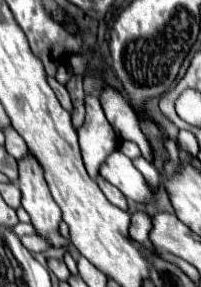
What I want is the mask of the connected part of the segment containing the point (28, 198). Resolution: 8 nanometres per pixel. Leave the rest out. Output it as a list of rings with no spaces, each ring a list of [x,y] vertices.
[[[31,155],[19,161],[19,189],[23,195],[21,207],[29,213],[31,225],[35,227],[37,235],[43,237],[49,247],[67,245],[67,239],[59,233],[61,209],[53,201],[47,189],[47,181],[43,181],[43,171]]]

